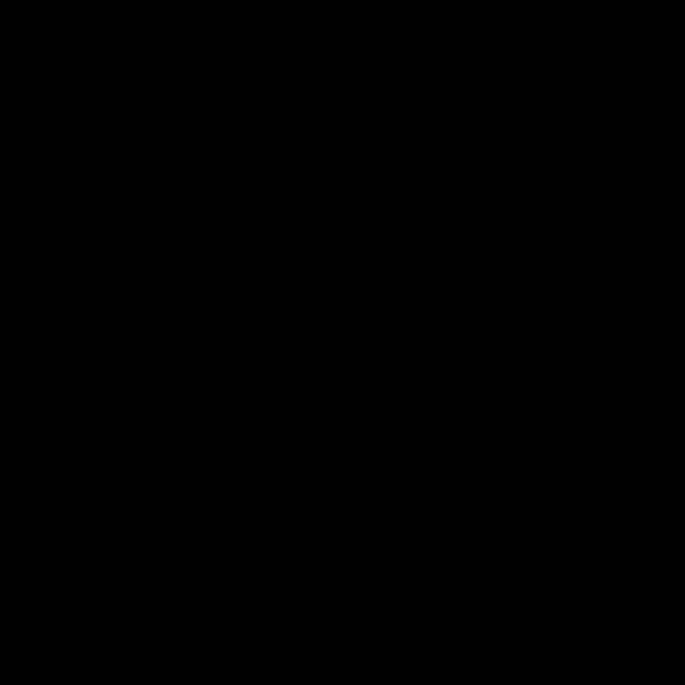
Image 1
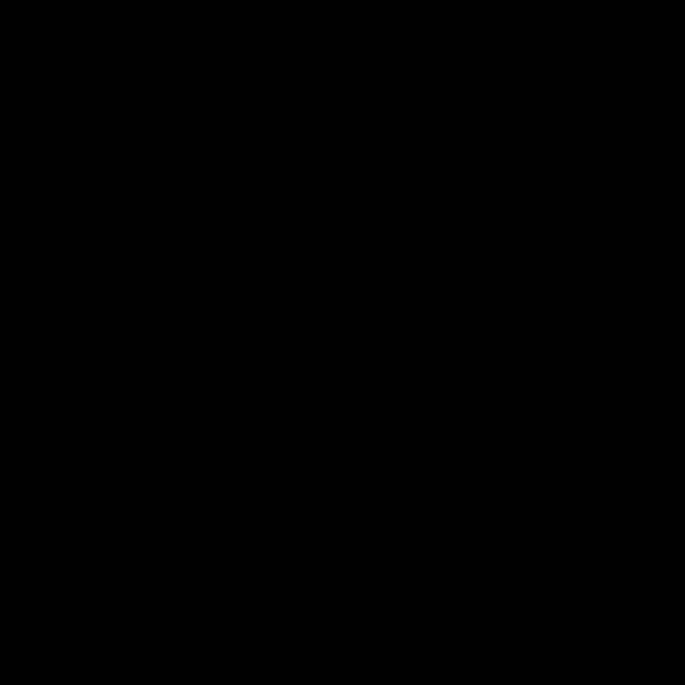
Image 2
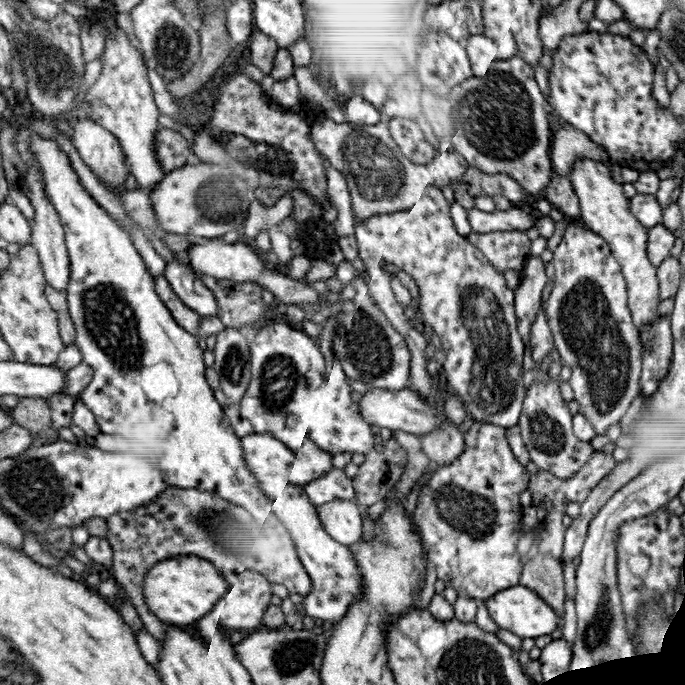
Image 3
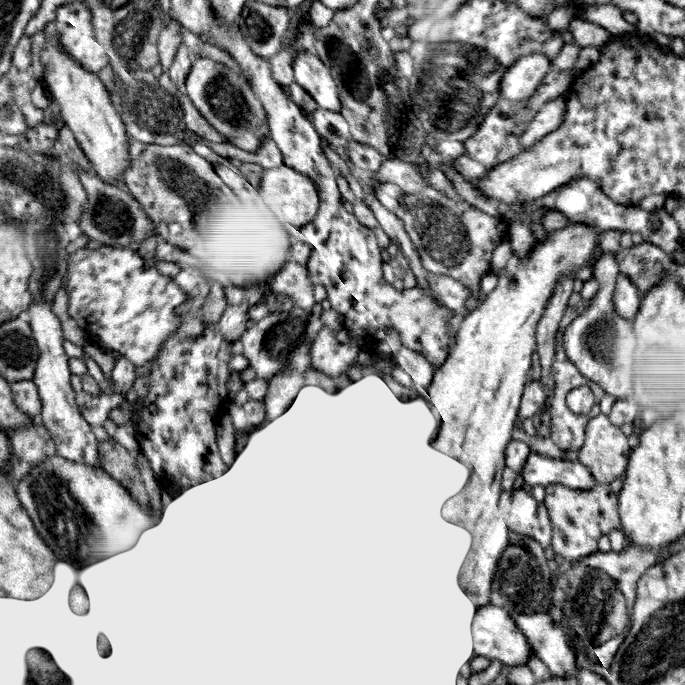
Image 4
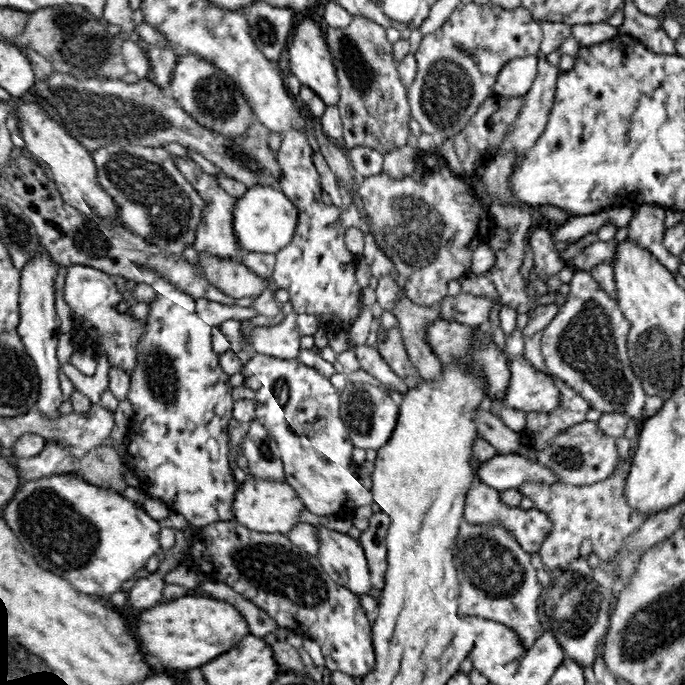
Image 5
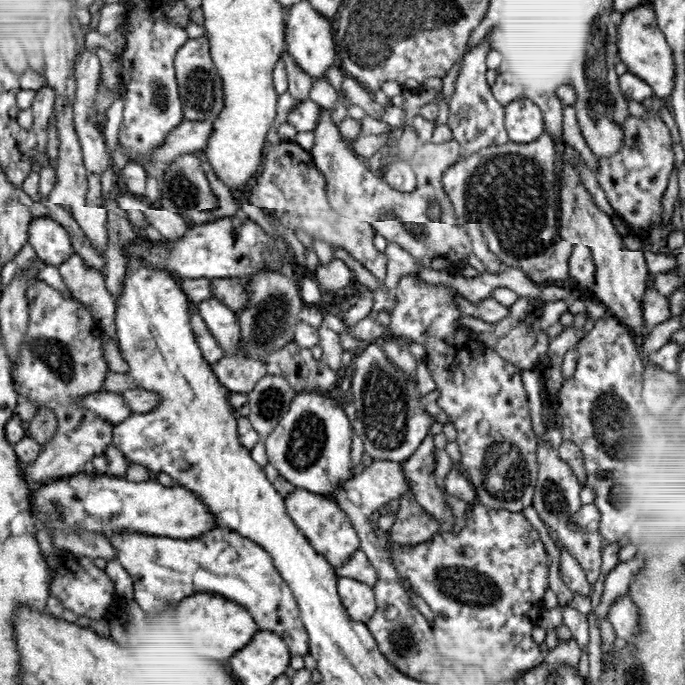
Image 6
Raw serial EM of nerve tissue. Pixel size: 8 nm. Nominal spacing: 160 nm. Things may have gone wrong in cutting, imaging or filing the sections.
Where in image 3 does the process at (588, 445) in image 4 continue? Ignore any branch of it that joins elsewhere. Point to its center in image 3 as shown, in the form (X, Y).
(545, 425)

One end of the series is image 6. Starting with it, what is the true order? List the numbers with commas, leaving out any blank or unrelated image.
6, 3, 5, 4

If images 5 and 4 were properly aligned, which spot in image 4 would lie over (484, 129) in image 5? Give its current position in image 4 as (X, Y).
(495, 124)

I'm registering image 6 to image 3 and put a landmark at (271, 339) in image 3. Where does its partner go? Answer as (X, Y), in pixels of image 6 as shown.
(306, 393)

